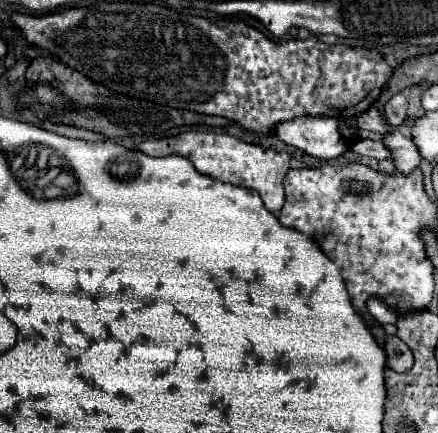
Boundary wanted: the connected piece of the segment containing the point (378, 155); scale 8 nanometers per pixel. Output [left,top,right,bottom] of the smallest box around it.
[351,140,389,160]

